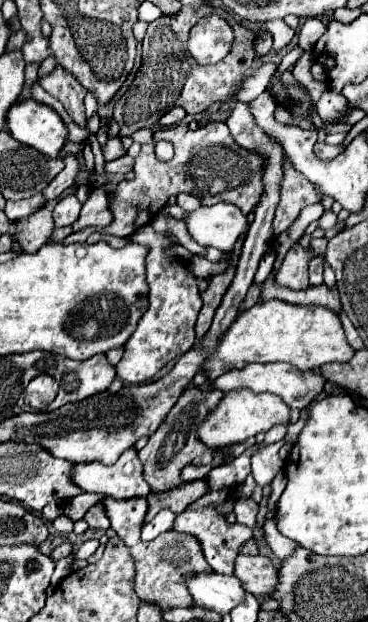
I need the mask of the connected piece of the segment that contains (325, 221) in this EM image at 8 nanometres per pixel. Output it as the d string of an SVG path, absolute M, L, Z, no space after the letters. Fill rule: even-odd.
M325 210L323 212L323 216L317 220L317 224L319 224L319 228L321 230L331 230L331 228L335 228L337 226L337 214L333 214L331 210Z

